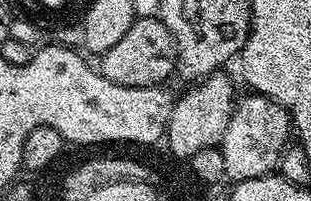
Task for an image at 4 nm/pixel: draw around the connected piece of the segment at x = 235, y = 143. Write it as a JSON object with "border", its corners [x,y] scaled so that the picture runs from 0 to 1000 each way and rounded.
{"border":[[[804,463],[794,478],[762,498],[746,602],[733,602],[730,657],[704,726],[723,876],[749,905],[810,896],[884,856],[920,741],[907,716],[907,701],[920,701],[913,672],[932,672],[920,652],[920,612],[932,597],[926,552],[852,473]]]}

